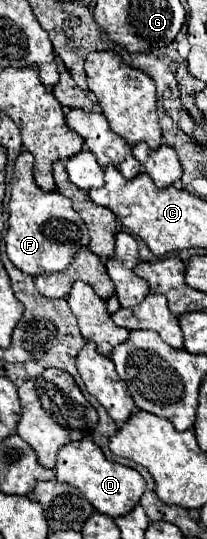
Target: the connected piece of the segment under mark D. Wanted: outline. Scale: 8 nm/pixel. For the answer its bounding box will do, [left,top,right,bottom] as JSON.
[55,438,145,518]

